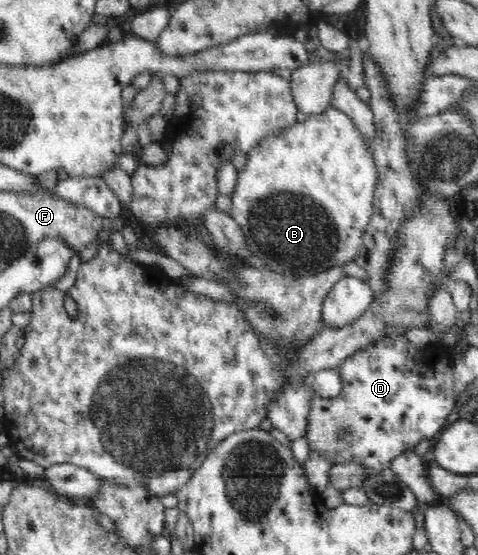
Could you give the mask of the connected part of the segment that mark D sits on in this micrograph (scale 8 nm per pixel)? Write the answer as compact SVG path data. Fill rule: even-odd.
M406 334L396 335L395 337L384 337L383 339L371 342L365 349L359 350L346 358L344 362L339 366L340 378L342 378L342 390L337 397L329 399L323 399L321 396L314 394L311 398L310 410L308 413L308 426L305 435L308 438L309 452L317 452L323 454L333 464L340 464L343 462L357 462L362 466L369 467L370 470L386 470L390 469L389 464L399 454L414 451L416 444L419 440L432 440L434 436L438 436L441 433L444 424L446 424L446 418L452 408L454 408L455 394L454 394L454 366L446 366L446 374L442 376L434 376L434 368L426 362L426 352L422 352L422 349L416 347L406 337Z

